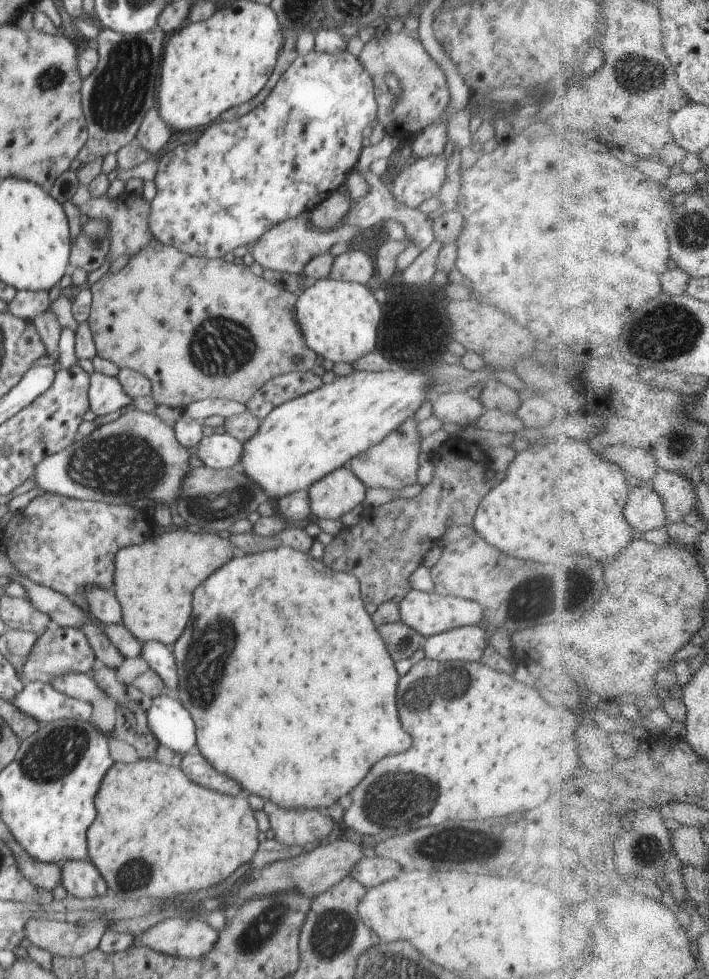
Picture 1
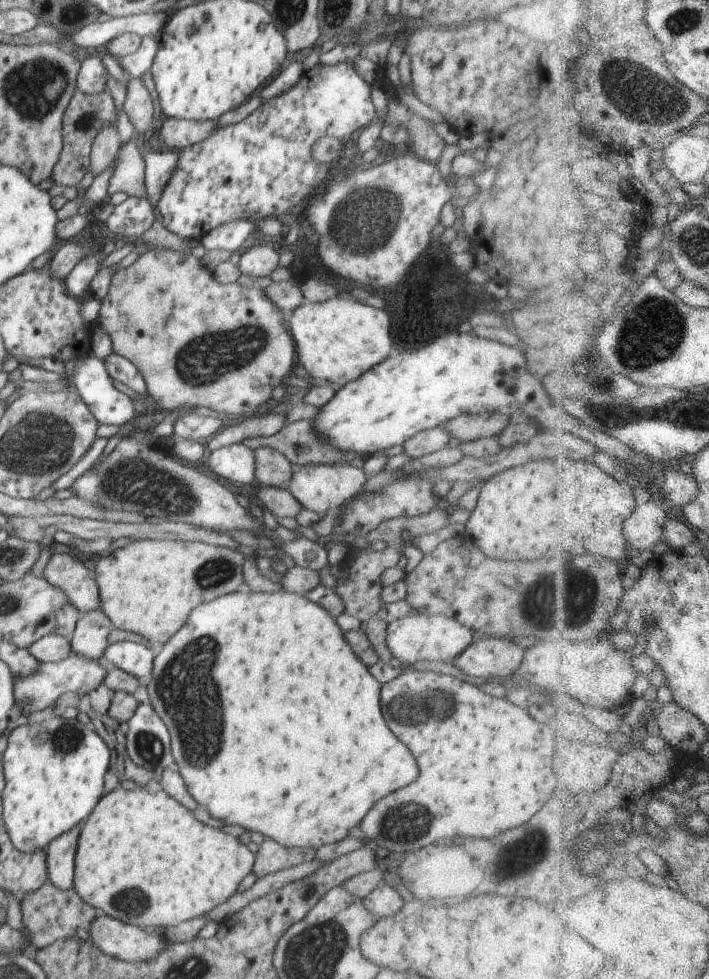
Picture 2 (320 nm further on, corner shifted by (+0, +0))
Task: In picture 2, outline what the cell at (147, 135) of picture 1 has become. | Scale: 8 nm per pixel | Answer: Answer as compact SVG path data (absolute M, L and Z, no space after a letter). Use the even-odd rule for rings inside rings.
M141 77L130 79L127 82L128 89L123 103L123 110L126 116L136 128L140 136L151 128L154 118L154 104L148 88L144 85Z

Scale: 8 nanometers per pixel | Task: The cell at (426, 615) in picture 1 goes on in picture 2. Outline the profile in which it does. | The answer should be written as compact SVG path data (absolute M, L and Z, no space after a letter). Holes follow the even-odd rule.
M416 610L410 611L404 618L392 620L387 625L386 646L396 661L404 666L412 666L416 662L454 662L455 657L470 646L476 638L476 629L469 630L451 616L428 616Z

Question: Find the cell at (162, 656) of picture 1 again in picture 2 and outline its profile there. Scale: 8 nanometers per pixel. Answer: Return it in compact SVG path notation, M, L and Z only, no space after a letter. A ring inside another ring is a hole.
M120 641L105 648L104 658L117 669L134 675L137 679L153 671L154 654L150 648L132 641Z

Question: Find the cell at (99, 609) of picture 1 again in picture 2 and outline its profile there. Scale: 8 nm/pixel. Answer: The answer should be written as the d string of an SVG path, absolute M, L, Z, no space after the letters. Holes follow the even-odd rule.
M53 554L43 570L45 579L62 589L82 613L100 608L99 588L94 574L74 556Z

